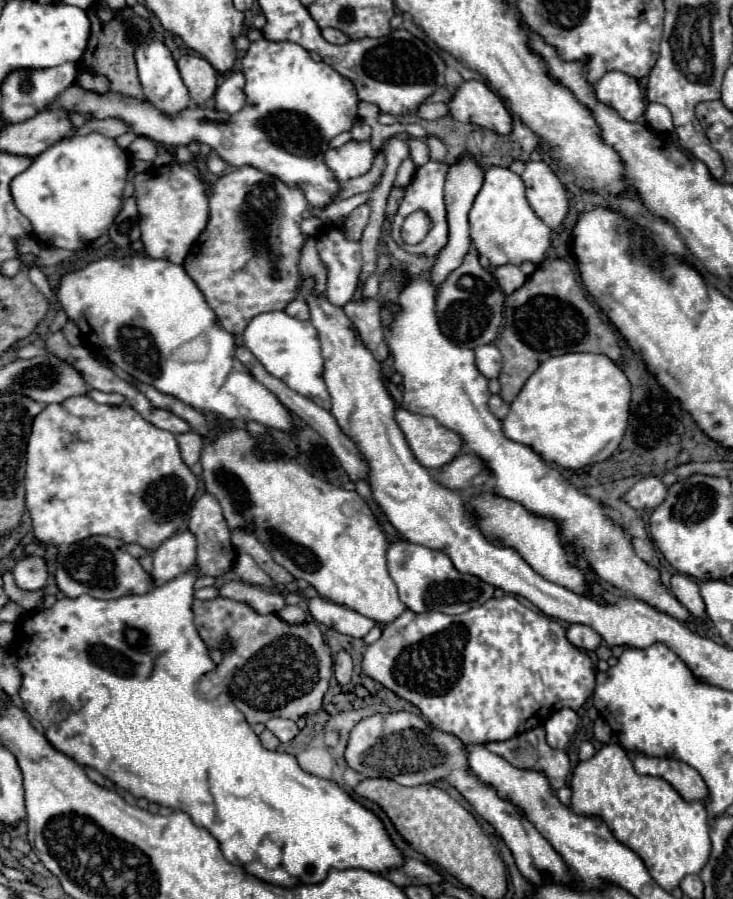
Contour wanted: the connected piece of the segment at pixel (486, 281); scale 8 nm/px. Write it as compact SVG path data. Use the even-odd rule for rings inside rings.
M469 252L463 258L463 264L449 274L443 286L439 286L437 292L439 328L443 336L447 336L451 342L459 346L477 348L483 344L491 344L499 334L499 326L503 320L503 302L505 294L495 282L493 274L481 268L475 252Z

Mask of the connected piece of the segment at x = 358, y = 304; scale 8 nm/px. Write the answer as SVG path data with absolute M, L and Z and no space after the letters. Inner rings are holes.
M373 298L351 300L343 306L343 310L353 320L355 328L359 330L363 344L373 352L373 356L379 362L383 362L389 356L389 348L385 344L385 332L381 328L379 302Z

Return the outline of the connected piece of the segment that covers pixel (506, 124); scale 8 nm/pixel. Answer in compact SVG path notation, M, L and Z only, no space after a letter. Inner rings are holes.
M469 80L457 86L449 110L455 120L487 128L501 136L507 136L513 130L513 118L503 100L485 82Z

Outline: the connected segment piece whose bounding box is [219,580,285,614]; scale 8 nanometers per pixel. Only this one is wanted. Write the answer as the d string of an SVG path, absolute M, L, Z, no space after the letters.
M237 580L223 584L219 588L219 596L247 602L251 608L255 608L261 614L279 612L281 608L285 608L285 596L281 592L271 592L261 586L253 586L253 584L245 584L245 582L237 582Z

